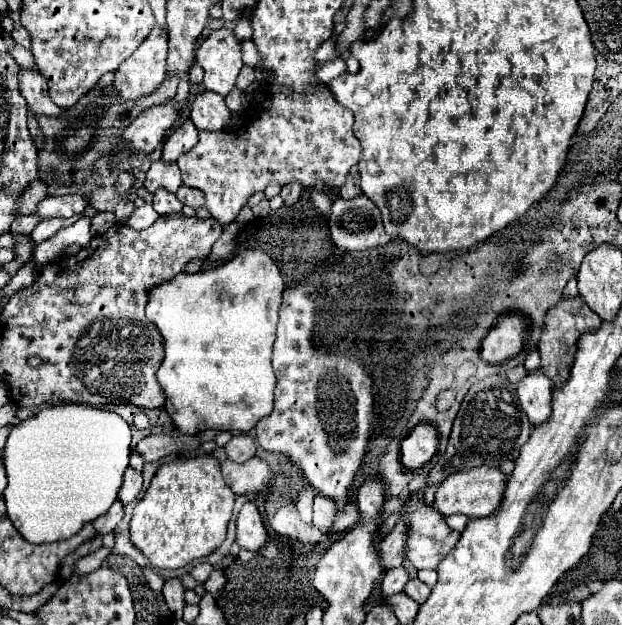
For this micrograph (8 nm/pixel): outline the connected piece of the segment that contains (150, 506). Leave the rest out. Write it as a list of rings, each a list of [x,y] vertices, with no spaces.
[[[198,455],[166,463],[156,471],[148,491],[134,507],[134,515],[130,521],[130,541],[134,543],[136,549],[142,551],[142,555],[150,561],[152,567],[158,569],[186,567],[190,561],[202,559],[222,545],[222,541],[226,539],[228,521],[232,519],[234,497],[236,495],[226,487],[222,479],[220,463],[212,455]]]

